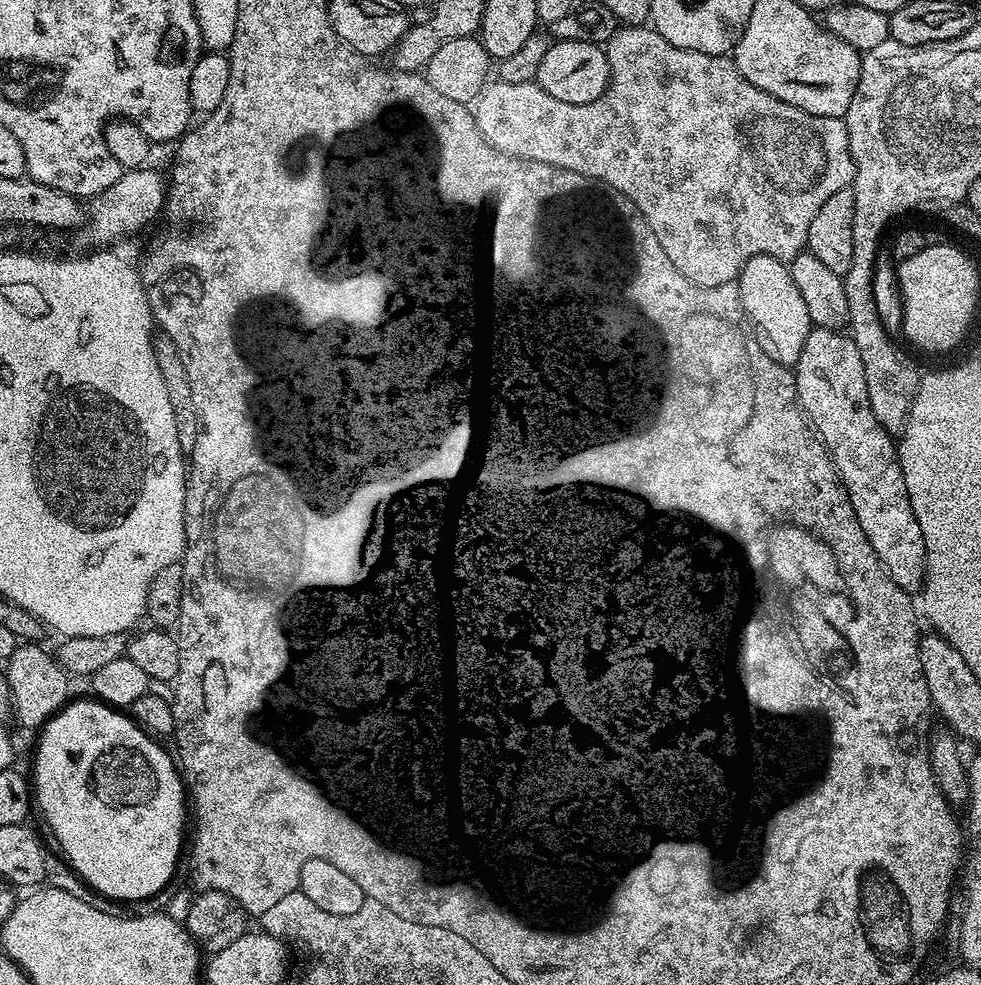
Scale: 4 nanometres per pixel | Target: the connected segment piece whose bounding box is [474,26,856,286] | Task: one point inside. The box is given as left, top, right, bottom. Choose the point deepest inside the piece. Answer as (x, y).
(723, 172)

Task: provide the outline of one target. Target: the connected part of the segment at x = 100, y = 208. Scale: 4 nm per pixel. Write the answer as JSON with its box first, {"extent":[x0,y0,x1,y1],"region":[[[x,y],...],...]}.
{"extent":[78,166,166,250],"region":[[[143,166],[132,171],[121,171],[118,182],[102,194],[91,197],[87,201],[88,222],[79,229],[78,236],[88,250],[104,250],[115,240],[120,240],[123,236],[128,236],[131,232],[136,232],[139,228],[144,228],[156,215],[165,209],[166,188],[162,183],[156,181],[156,172],[151,166]]]}

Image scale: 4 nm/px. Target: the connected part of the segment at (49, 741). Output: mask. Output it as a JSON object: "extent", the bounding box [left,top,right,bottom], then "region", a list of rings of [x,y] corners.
{"extent":[34,699,186,901],"region":[[[95,699],[80,700],[69,703],[60,709],[39,733],[40,745],[36,748],[36,784],[34,780],[34,800],[40,803],[40,812],[48,823],[50,831],[56,835],[60,848],[70,867],[77,873],[89,888],[99,895],[111,897],[113,901],[140,900],[144,892],[156,892],[160,884],[168,880],[176,872],[176,863],[180,860],[180,843],[184,840],[184,808],[186,812],[186,785],[178,771],[177,765],[159,748],[157,741],[145,732],[131,715],[117,710]]]}

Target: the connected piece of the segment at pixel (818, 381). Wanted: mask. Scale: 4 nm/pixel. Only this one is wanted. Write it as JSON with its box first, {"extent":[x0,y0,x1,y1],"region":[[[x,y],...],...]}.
{"extent":[794,327,926,594],"region":[[[813,327],[794,366],[794,375],[796,398],[836,465],[862,534],[866,534],[880,565],[898,587],[909,594],[919,593],[926,574],[926,542],[918,518],[914,518],[910,494],[906,494],[897,441],[870,410],[858,346],[843,331]]]}

